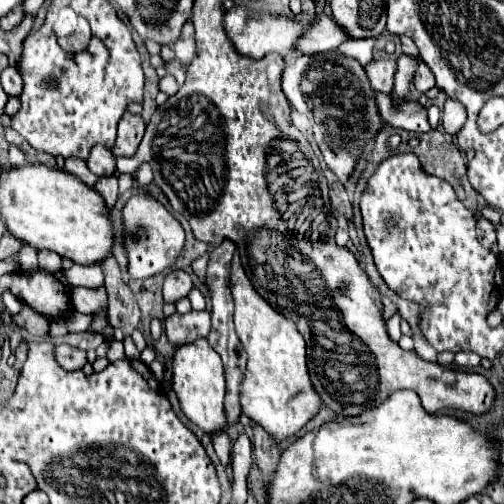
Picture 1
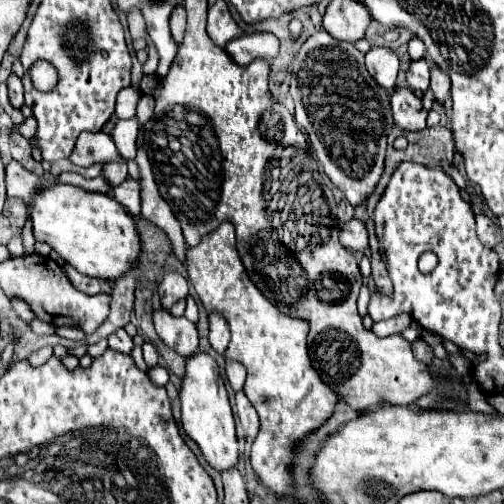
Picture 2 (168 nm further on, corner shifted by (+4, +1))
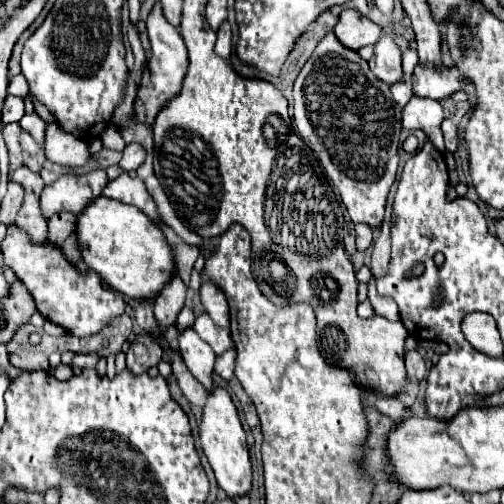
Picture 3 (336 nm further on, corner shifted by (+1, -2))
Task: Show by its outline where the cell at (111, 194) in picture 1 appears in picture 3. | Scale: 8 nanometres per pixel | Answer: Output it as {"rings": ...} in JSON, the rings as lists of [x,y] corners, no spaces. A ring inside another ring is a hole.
{"rings":[[[128,144],[122,152],[122,160],[118,162],[118,166],[124,170],[124,172],[130,172],[130,170],[136,170],[144,160],[146,160],[146,150],[144,146],[140,144]]]}

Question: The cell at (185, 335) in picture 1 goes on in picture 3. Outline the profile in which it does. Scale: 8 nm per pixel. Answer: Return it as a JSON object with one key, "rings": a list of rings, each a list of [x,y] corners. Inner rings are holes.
{"rings":[[[186,330],[178,334],[178,342],[180,342],[182,360],[188,366],[188,370],[204,386],[212,386],[212,366],[216,360],[216,354],[212,352],[212,348],[194,330]]]}

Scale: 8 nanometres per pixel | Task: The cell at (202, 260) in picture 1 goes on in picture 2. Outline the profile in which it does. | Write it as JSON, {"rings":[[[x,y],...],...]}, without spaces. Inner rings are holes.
{"rings":[[[223,223],[213,233],[205,235],[199,245],[187,247],[185,267],[205,311],[209,315],[219,313],[229,325],[231,343],[225,351],[225,359],[237,361],[247,369],[243,391],[261,419],[259,435],[251,447],[251,465],[257,477],[281,497],[291,493],[291,447],[297,439],[329,419],[339,397],[311,367],[307,353],[309,325],[281,313],[265,299],[247,277],[235,245],[231,223]]]}

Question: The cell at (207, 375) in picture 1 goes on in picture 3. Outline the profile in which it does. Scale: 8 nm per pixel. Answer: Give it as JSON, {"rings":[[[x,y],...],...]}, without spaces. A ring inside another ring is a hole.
{"rings":[[[214,388],[210,392],[210,398],[204,406],[204,416],[200,422],[200,442],[202,450],[216,474],[218,486],[230,496],[244,496],[250,494],[252,490],[252,464],[250,464],[250,454],[248,454],[248,442],[246,442],[246,432],[242,428],[242,422],[238,418],[236,406],[228,392],[224,388]]]}

